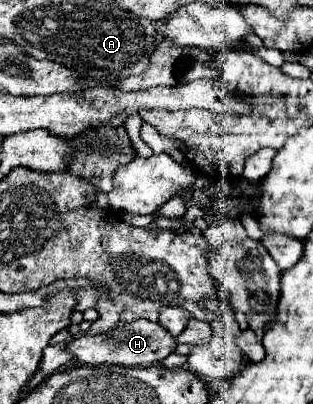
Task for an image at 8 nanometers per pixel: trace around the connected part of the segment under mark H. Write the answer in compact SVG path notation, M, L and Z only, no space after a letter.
M138 319L134 323L126 323L124 327L116 327L108 333L100 335L82 335L68 347L76 361L80 365L124 365L124 367L136 367L136 365L156 365L176 349L174 337L160 327L158 323Z

